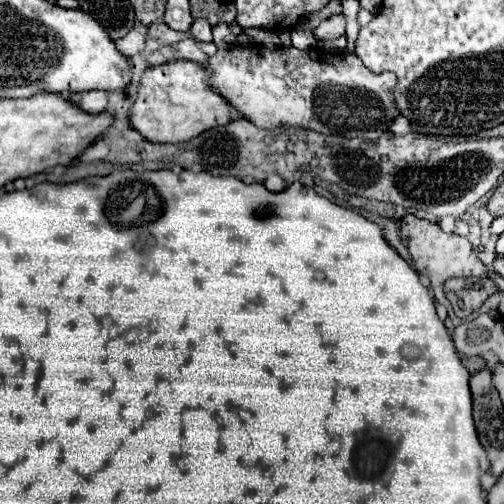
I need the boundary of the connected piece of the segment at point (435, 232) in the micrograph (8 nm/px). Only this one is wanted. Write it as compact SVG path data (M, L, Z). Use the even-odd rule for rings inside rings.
M405 214L401 218L399 232L401 232L401 238L407 240L407 250L415 262L415 268L419 270L419 274L429 278L437 302L441 302L441 288L443 288L443 282L447 278L453 278L453 276L457 276L457 278L461 278L461 276L487 276L483 262L477 258L475 250L471 248L471 242L463 236L445 234L439 228L439 224L435 224L435 222L415 218L413 214Z

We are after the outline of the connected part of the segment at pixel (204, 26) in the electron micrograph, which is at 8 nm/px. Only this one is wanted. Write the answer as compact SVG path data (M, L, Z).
M195 20L193 26L191 26L191 36L195 40L201 40L201 42L213 42L213 36L211 36L211 24L207 20Z

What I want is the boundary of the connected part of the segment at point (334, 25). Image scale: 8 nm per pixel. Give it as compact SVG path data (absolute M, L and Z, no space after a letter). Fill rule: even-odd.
M343 14L331 16L315 28L315 38L317 40L333 40L333 38L339 38L343 34L345 34L345 16Z

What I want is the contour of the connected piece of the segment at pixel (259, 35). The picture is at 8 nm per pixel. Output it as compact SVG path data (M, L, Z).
M247 28L244 32L249 35L257 44L267 48L281 46L281 41L276 32L263 28Z

